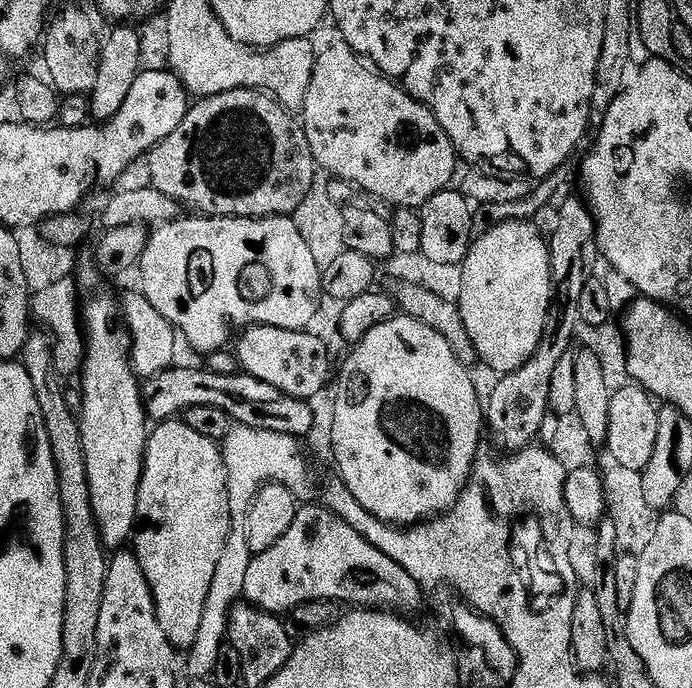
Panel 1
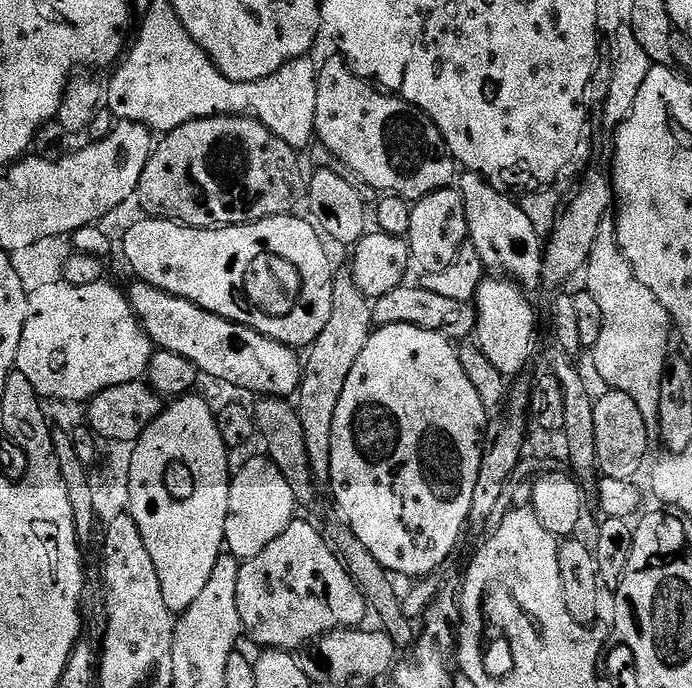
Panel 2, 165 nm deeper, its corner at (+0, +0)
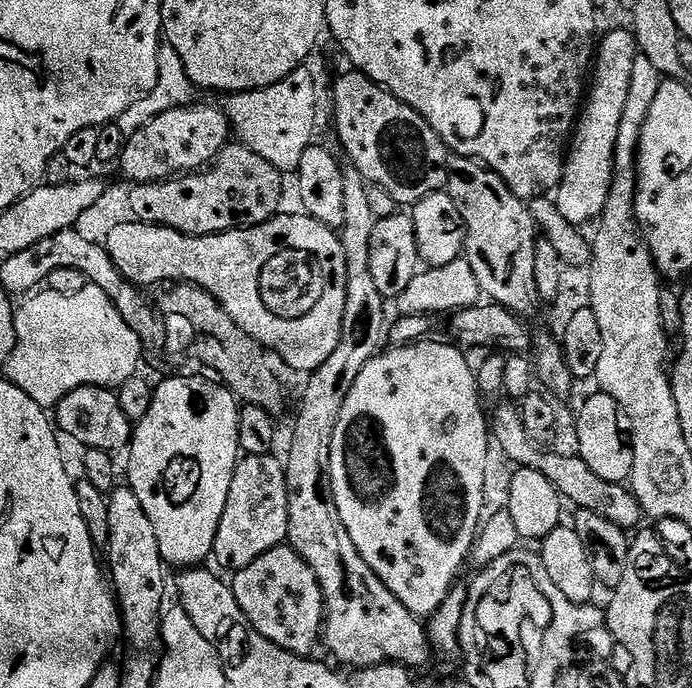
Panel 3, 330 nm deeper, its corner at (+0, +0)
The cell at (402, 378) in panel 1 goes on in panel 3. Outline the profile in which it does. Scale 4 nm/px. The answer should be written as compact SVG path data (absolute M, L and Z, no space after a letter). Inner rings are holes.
M425 338L414 344L401 344L381 351L358 374L354 386L350 386L350 394L346 394L346 406L342 406L342 414L338 414L338 426L334 426L334 446L330 446L330 478L334 490L334 502L338 506L338 514L350 530L350 538L354 538L354 546L358 546L358 554L366 558L370 570L382 578L382 582L410 610L418 617L433 616L446 602L453 584L457 583L460 567L472 555L472 543L476 541L476 534L480 531L479 515L483 512L483 487L485 485L486 456L488 439L490 437L490 420L484 417L484 408L480 405L482 393L476 383L476 372L468 365L455 343L435 344L432 338Z

